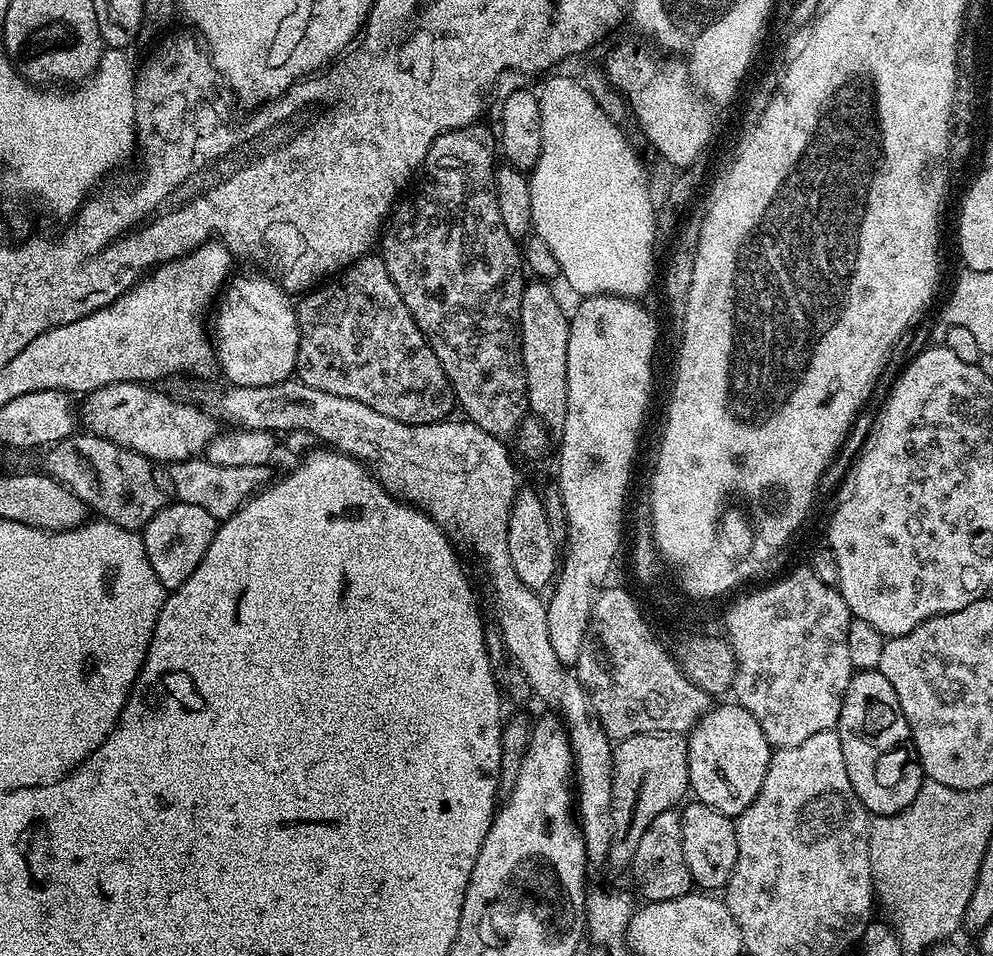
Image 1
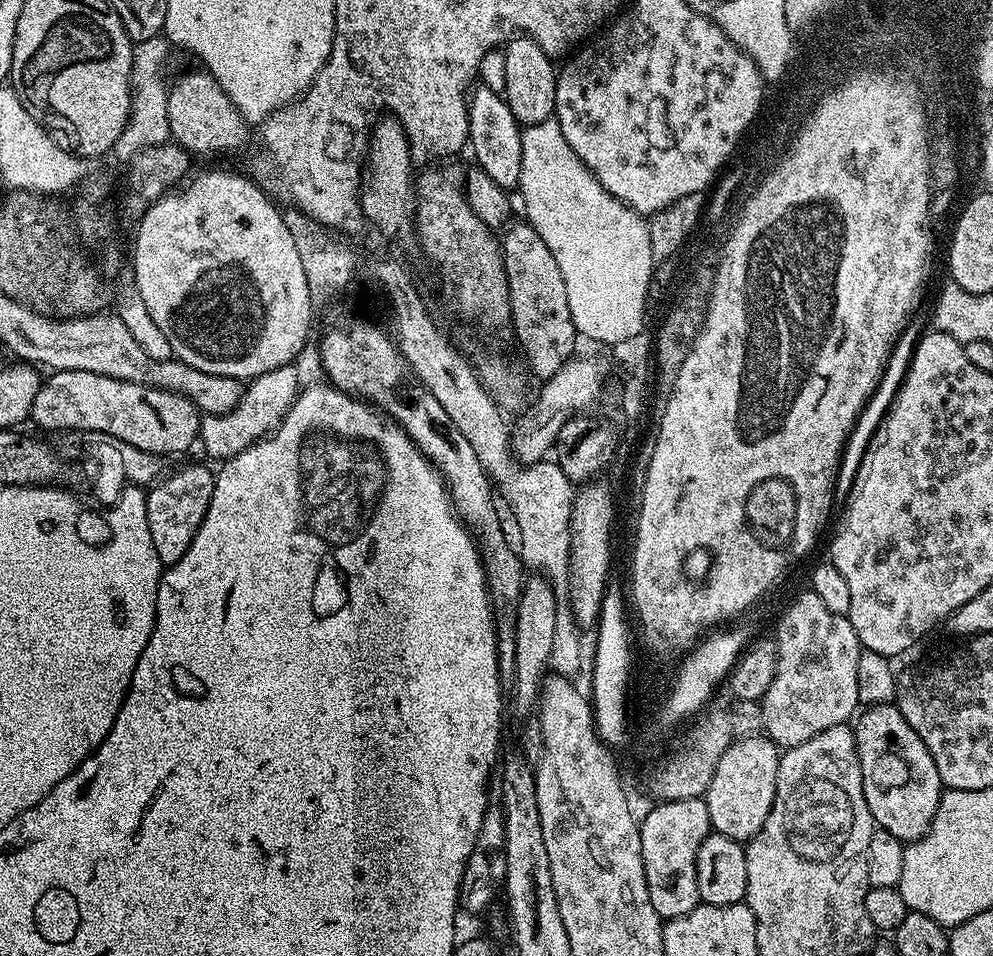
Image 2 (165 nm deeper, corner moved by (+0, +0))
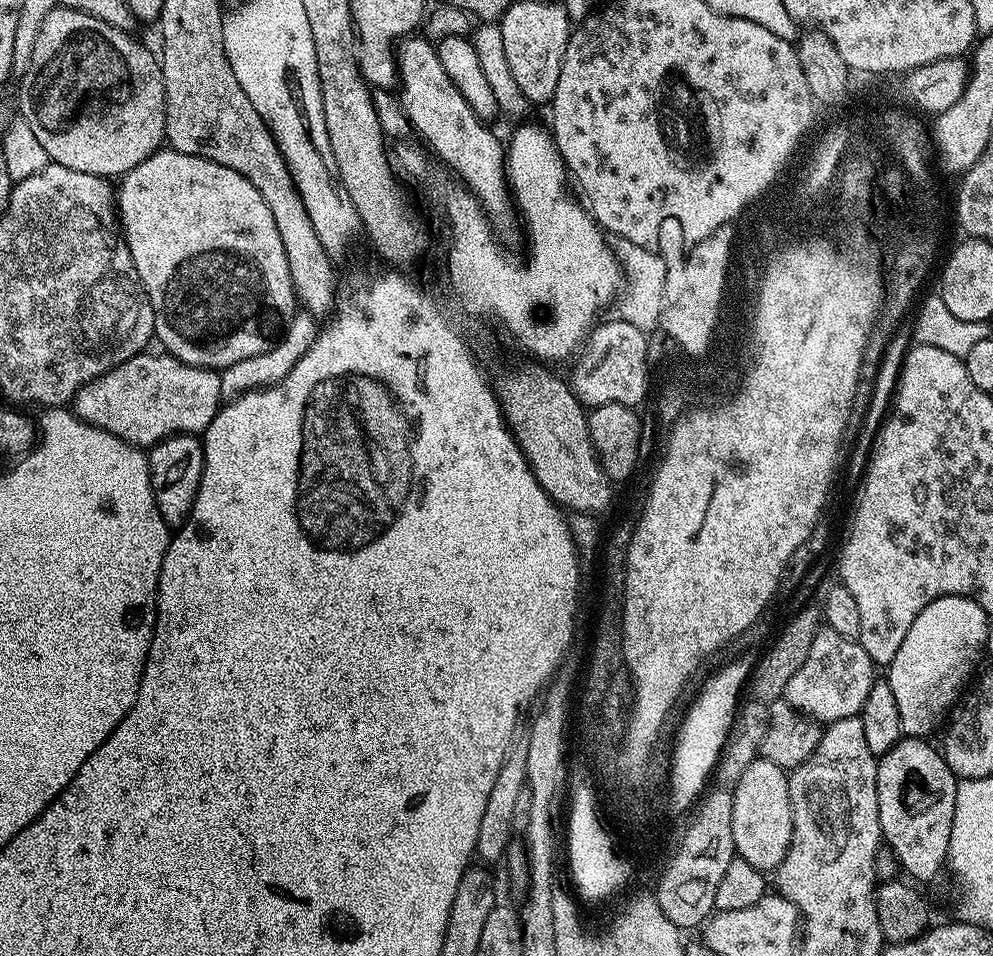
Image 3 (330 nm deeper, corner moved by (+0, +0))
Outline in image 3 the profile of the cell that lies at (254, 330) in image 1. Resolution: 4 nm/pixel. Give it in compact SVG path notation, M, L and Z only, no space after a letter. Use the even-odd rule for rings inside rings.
M161 150L146 158L146 162L138 165L133 172L125 172L119 184L118 220L122 225L122 235L128 242L134 270L138 270L138 278L142 278L142 286L154 310L154 336L157 341L160 339L160 344L164 347L161 349L167 355L178 358L190 366L222 370L226 366L234 366L234 362L242 362L242 358L254 358L254 354L262 354L273 348L288 328L292 317L296 315L298 298L290 278L286 250L282 250L282 238L278 238L278 226L274 226L274 214L270 214L270 206L266 206L262 194L258 194L258 190L250 186L250 182L246 182L242 174L226 166L218 166L218 162L173 150Z

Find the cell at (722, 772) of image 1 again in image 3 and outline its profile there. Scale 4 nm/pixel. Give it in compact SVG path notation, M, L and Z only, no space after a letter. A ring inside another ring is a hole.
M758 758L746 766L742 778L738 778L735 788L731 789L736 856L765 874L775 873L782 858L786 858L786 850L792 841L794 822L788 777L789 773L776 765L775 760Z

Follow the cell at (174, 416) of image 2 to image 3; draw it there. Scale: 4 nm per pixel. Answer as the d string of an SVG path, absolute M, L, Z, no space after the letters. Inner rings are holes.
M145 350L139 356L111 368L105 376L100 376L79 388L74 401L74 411L79 420L98 426L141 450L151 449L153 444L166 439L167 436L204 433L222 407L220 372L190 366L167 354L151 356L150 353L151 351Z

